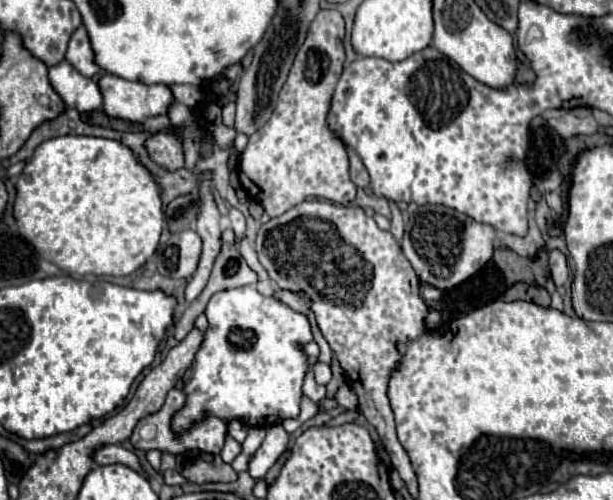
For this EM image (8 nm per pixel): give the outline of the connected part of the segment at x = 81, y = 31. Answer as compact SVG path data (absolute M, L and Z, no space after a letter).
M84 26L76 28L76 32L72 34L64 60L68 60L82 76L94 78L96 74L100 74L100 68L94 64L94 52L90 48L90 40Z

